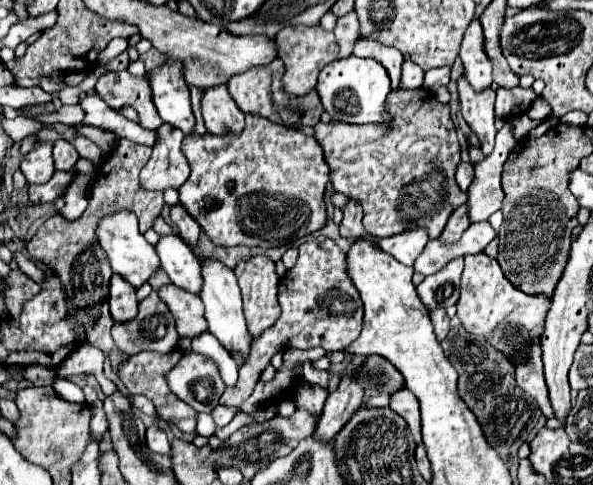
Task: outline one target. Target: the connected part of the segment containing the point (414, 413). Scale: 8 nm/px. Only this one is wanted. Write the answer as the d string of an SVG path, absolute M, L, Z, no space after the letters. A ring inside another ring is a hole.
M401 387L399 391L395 391L395 393L391 395L389 407L391 407L391 411L395 411L397 415L401 415L401 417L407 421L407 425L409 425L409 429L411 429L415 441L421 443L419 401L415 399L415 395L413 395L411 391L407 391L407 387Z

